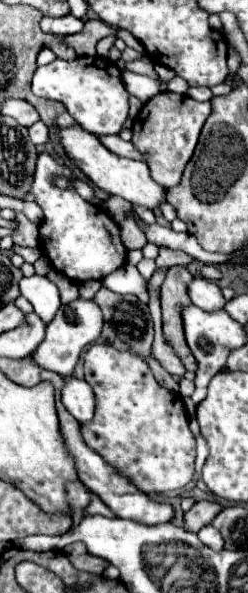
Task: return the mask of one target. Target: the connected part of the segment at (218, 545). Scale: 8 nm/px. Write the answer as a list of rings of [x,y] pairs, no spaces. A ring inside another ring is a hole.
[[[212,525],[202,527],[202,529],[198,531],[198,537],[200,537],[200,541],[202,541],[206,547],[210,547],[210,549],[214,549],[214,551],[222,551],[222,549],[224,549],[224,539],[222,539],[220,531],[218,531],[216,527],[212,527]]]

